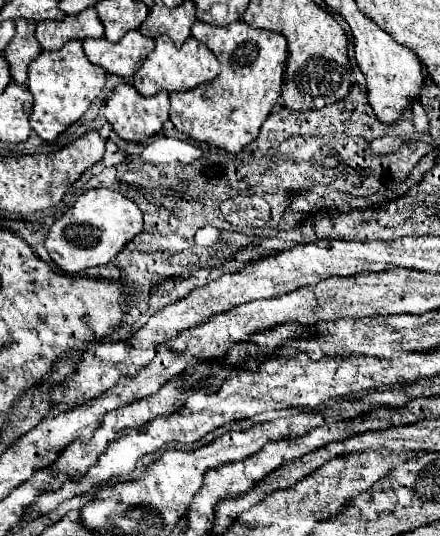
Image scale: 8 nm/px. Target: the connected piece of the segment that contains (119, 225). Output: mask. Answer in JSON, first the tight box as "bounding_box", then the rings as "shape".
{"bounding_box":[45,188,143,274],"shape":[[[97,188],[79,196],[77,204],[51,226],[45,246],[51,260],[61,270],[67,274],[77,274],[93,266],[109,264],[139,232],[143,232],[143,212],[137,208],[137,204],[115,190]]]}

